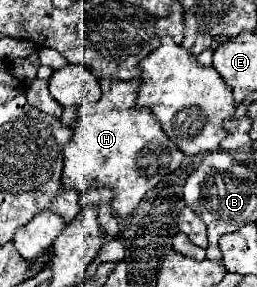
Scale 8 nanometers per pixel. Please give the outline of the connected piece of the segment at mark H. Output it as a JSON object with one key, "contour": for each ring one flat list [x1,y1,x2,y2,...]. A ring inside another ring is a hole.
{"contour":[[100,78,102,98,90,106,80,106,72,125,72,142,64,146,64,186,84,192,96,186,110,186,116,192,112,208,118,216,128,216,138,202,164,176,174,172,184,154,170,144,160,122,146,108,136,106,136,80]]}

